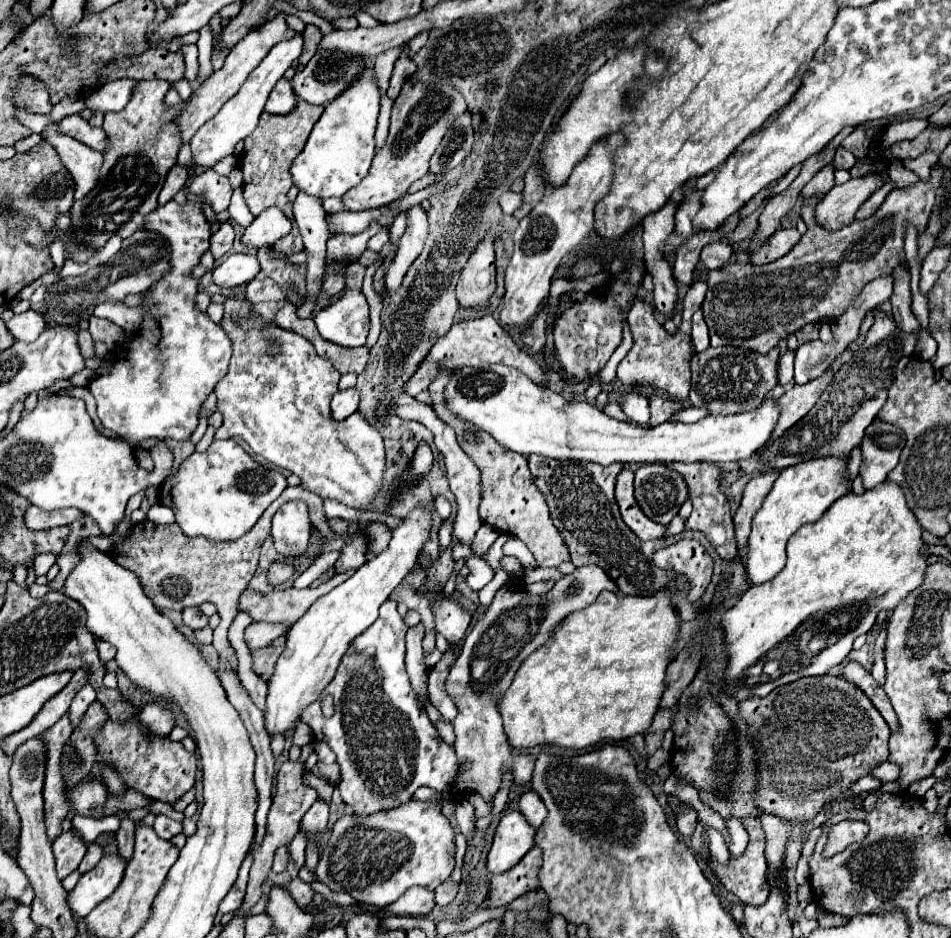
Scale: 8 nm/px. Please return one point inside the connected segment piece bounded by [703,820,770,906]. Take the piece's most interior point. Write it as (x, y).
(746, 876)

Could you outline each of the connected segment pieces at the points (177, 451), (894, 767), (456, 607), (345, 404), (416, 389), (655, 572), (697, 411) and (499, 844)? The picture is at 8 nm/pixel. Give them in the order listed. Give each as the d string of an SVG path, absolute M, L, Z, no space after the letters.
M190 438L188 440L164 440L164 444L174 452L174 468L170 472L170 474L174 474L176 472L176 464L180 464L180 460L188 458L194 452L194 444L192 444Z
M884 762L872 770L872 776L882 782L896 782L900 778L900 766L894 762Z
M436 598L432 602L432 612L436 618L436 632L442 634L450 644L460 644L468 626L470 626L470 612L462 608L454 598Z
M356 388L338 390L332 400L332 418L336 420L348 418L358 410L358 404L360 404L360 392Z
M486 314L482 318L476 320L466 320L466 322L458 322L454 324L444 336L440 336L436 340L436 344L430 348L428 356L420 362L420 366L416 368L416 372L412 374L412 378L404 384L406 394L410 396L418 396L422 390L428 388L428 384L436 378L438 368L448 368L448 370L456 370L456 368L464 368L464 366L488 366L488 364L506 364L512 368L518 368L522 374L526 374L530 380L534 380L536 384L546 384L546 374L544 370L538 366L538 362L526 354L522 348L518 348L512 338L504 332L504 328L492 318L492 314Z
M532 454L528 456L528 466L532 470L536 486L546 496L552 522L562 534L576 568L596 564L608 574L608 578L618 586L622 594L632 596L648 596L652 592L658 592L668 582L668 576L662 572L662 568L656 568L652 564L652 554L654 550L676 542L678 536L644 542L624 524L614 500L614 480L622 470L622 464L600 466L558 462Z
M684 408L684 410L680 410L680 412L676 412L674 416L672 416L672 420L674 422L696 422L696 420L700 420L700 418L704 418L708 412L704 410L704 408Z
M520 812L504 816L496 828L492 848L488 852L488 870L502 874L518 864L518 860L534 846L536 830Z

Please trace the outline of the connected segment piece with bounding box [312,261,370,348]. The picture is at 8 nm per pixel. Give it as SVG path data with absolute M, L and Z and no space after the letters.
M358 262L350 263L345 271L346 281L346 294L344 298L336 300L334 304L318 310L316 314L312 314L312 320L316 322L318 326L318 332L322 334L322 338L334 342L334 344L340 344L340 346L364 346L366 344L366 336L368 336L368 330L370 330L370 316L368 316L368 302L362 294L362 282L364 276L364 268Z

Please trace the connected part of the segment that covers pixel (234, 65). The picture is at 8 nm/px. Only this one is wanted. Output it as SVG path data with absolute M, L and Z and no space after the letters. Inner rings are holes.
M278 12L272 20L264 22L258 30L252 30L248 36L244 36L232 50L230 54L226 56L226 62L220 70L216 70L204 84L200 84L194 94L190 96L190 100L186 102L186 108L184 112L180 112L180 116L176 118L176 122L180 124L180 130L182 130L182 142L188 144L190 138L198 132L198 128L202 124L206 124L222 106L224 102L228 102L238 90L240 86L244 84L244 80L248 78L248 74L262 62L262 58L270 52L270 48L282 40L290 40L296 32L286 24L286 12Z

